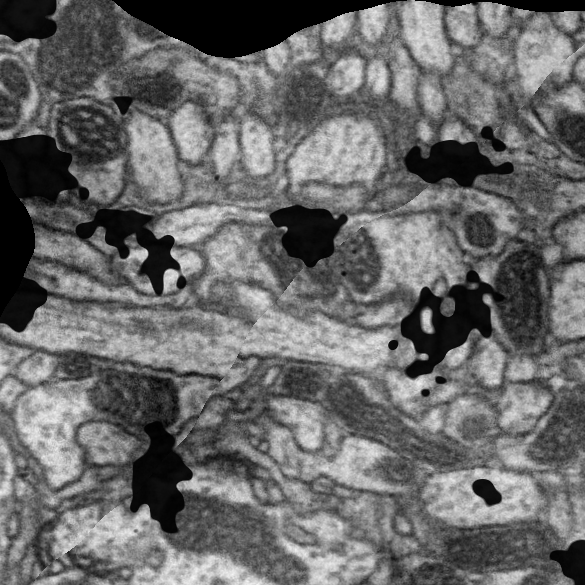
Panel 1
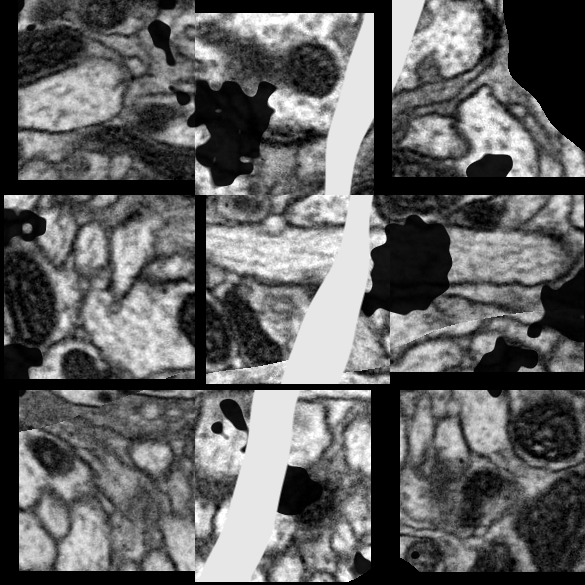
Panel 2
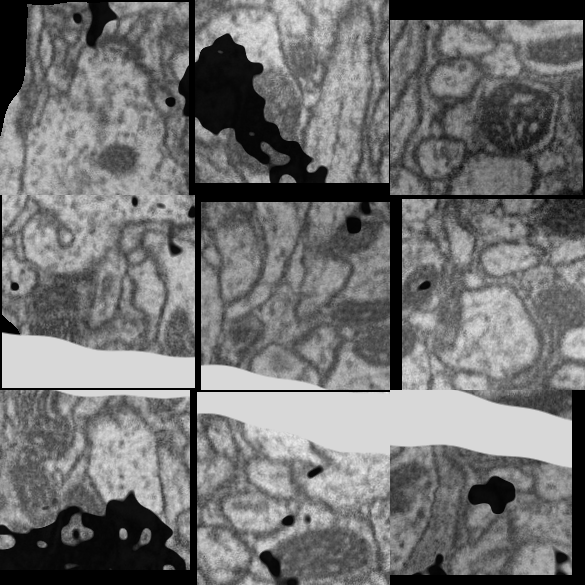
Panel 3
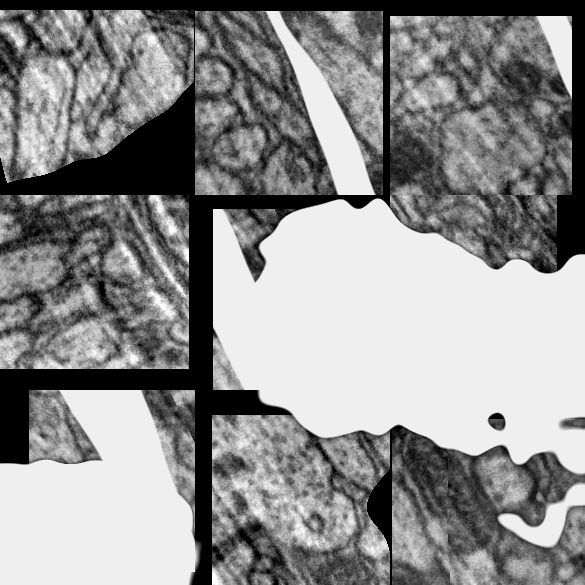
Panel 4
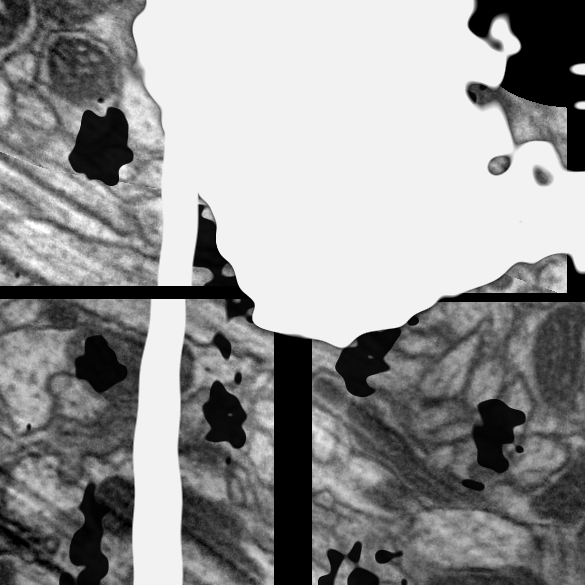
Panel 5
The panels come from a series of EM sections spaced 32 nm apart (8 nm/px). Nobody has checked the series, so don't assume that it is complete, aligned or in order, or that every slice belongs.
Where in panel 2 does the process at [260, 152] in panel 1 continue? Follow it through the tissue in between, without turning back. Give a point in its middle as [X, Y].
[360, 437]

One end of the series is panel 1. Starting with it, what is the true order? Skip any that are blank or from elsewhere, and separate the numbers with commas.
1, 5, 2, 3, 4

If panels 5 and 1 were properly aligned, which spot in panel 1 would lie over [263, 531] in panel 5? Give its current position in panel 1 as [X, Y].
[297, 526]

